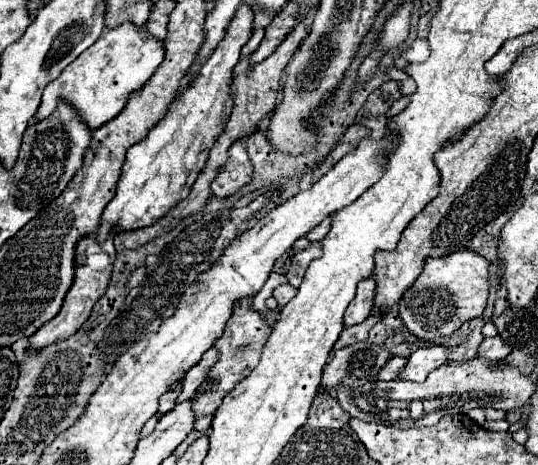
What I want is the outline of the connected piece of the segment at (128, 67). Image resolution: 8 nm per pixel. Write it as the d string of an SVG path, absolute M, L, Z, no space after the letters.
M122 21L114 29L106 27L106 33L102 33L102 37L94 45L90 45L86 53L80 53L74 63L70 63L60 73L58 79L46 85L36 119L52 115L58 99L66 99L70 105L76 107L82 121L90 125L90 129L98 129L124 109L128 95L132 91L138 91L150 79L150 75L164 59L164 53L164 41L160 41L152 33L142 35L142 27L134 25L132 21Z

